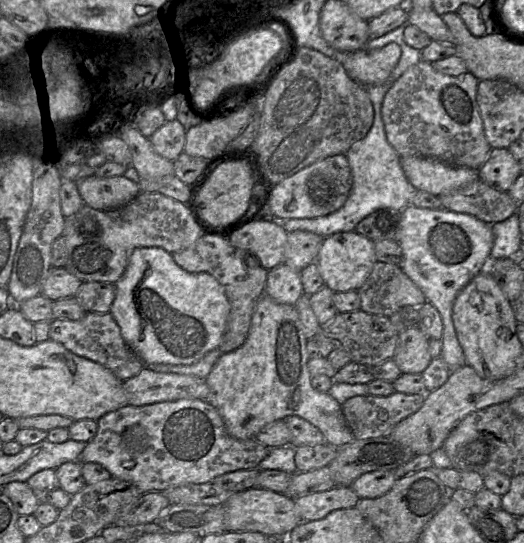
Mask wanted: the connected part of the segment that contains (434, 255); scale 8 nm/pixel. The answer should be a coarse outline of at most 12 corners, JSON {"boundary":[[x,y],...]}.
{"boundary":[[409,205],[400,269],[440,313],[440,357],[466,365],[452,309],[490,259],[491,225]]}

